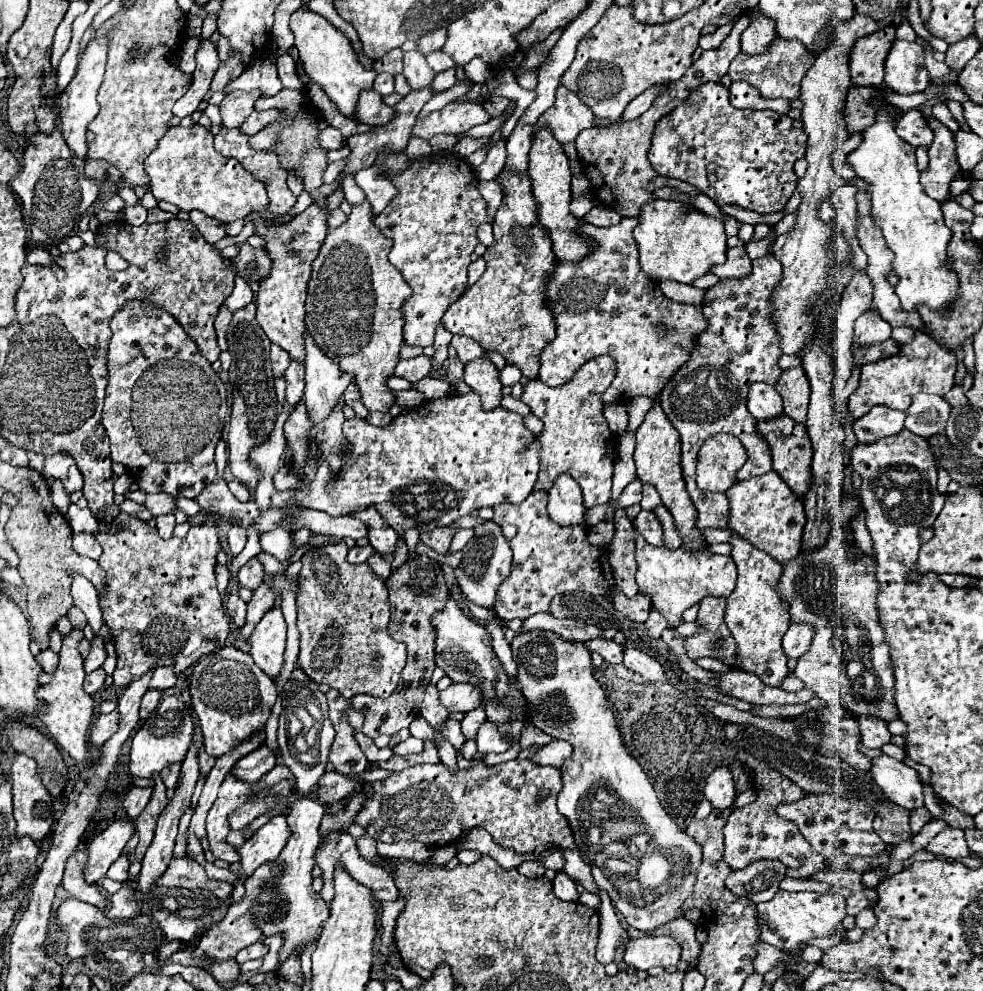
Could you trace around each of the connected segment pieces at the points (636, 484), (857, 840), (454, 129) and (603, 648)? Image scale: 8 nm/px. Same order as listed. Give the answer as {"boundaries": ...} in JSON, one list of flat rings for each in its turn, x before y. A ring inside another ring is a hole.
{"boundaries":[[[635,477,635,479,623,489,623,493,621,493,615,509,617,509,617,507,629,507,629,505,639,503,639,501,641,501,641,487,643,487,643,481]],[[809,793,805,799,795,801,791,805,781,805,777,813,793,823,797,823,801,835,811,843,813,847,813,857,805,861,799,869,789,869,789,877,795,879,807,879,813,873,823,869,825,859,833,859,837,853,845,853,849,857,865,857,865,855,875,855,885,849,885,843,875,835,871,823,873,823,873,809,855,803,853,799,841,799,837,795,813,795]],[[473,101,449,103,443,109,433,111,423,119,417,119,417,123,413,125,413,135,423,139,429,139,437,133,459,135,475,125,487,123,489,119,491,115,487,113,483,103,473,103]],[[593,639,593,641,587,641,585,647,589,651,599,653,605,659,605,663,623,663,623,645,619,645,615,641]]]}

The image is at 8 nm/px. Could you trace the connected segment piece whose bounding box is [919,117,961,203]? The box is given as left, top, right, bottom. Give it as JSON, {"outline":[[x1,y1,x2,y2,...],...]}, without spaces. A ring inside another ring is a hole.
{"outline":[[933,117,929,119,929,125,935,131,935,139,929,149,929,165,925,171,921,171,919,181,929,197,945,203,949,199,949,185,959,177,961,167,955,153,953,133]]}

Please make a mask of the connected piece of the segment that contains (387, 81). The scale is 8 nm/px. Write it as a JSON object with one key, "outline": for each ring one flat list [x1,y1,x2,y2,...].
{"outline":[[379,73,377,79,375,79,375,83,373,83,373,89,375,89,381,97,391,95,391,93,395,91,395,79,393,79,393,75,389,75,389,73]]}

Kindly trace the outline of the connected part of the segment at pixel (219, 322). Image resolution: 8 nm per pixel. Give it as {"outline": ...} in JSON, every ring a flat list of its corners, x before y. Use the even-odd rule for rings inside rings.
{"outline":[[221,305,219,313,217,313,217,319,215,319,215,331,217,331,217,337,219,337,221,351,227,351,227,327,229,327,229,323,231,323,229,309,225,305]]}

